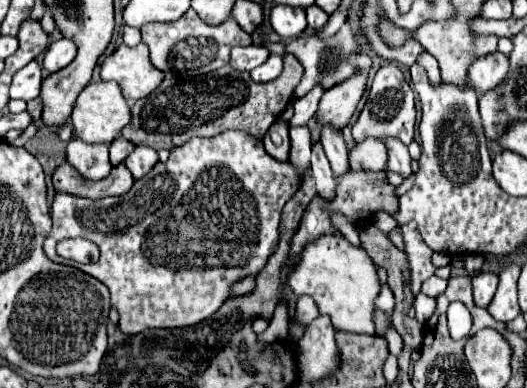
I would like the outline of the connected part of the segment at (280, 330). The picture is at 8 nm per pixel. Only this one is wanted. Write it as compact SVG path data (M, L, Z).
M285 301L280 302L276 306L266 331L258 335L259 345L268 345L277 340L284 340L289 336L287 312L287 304Z

